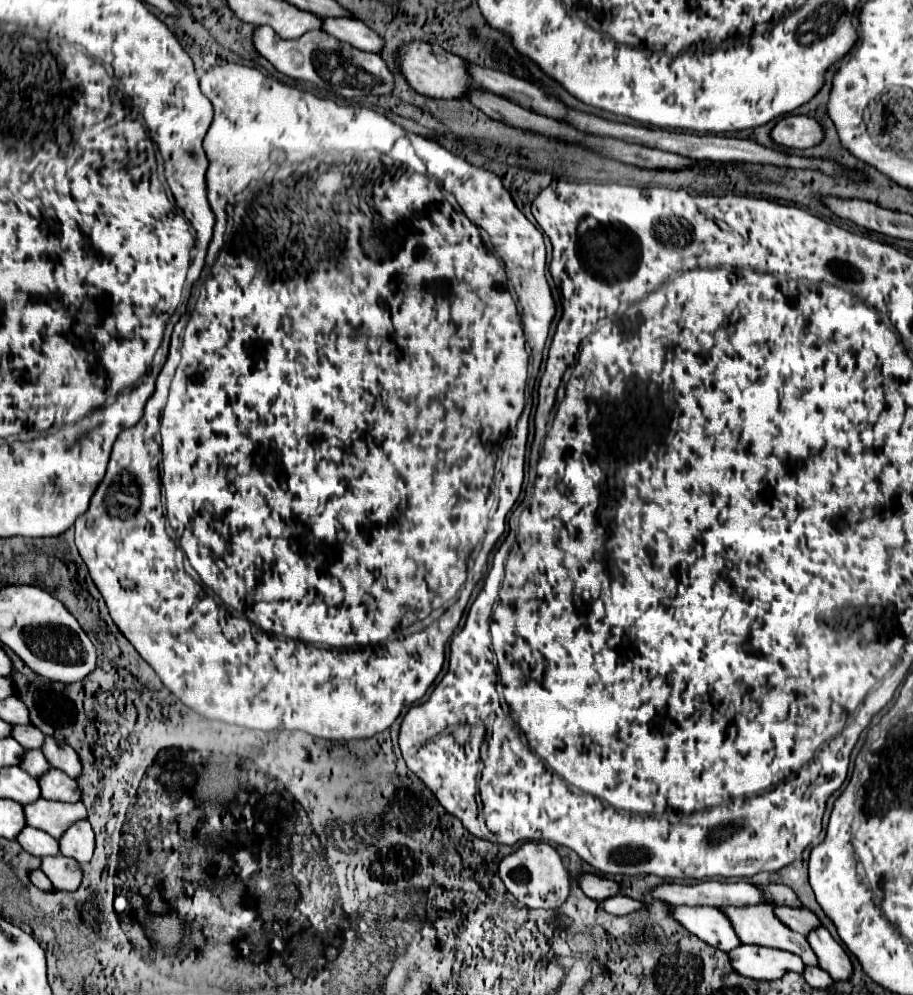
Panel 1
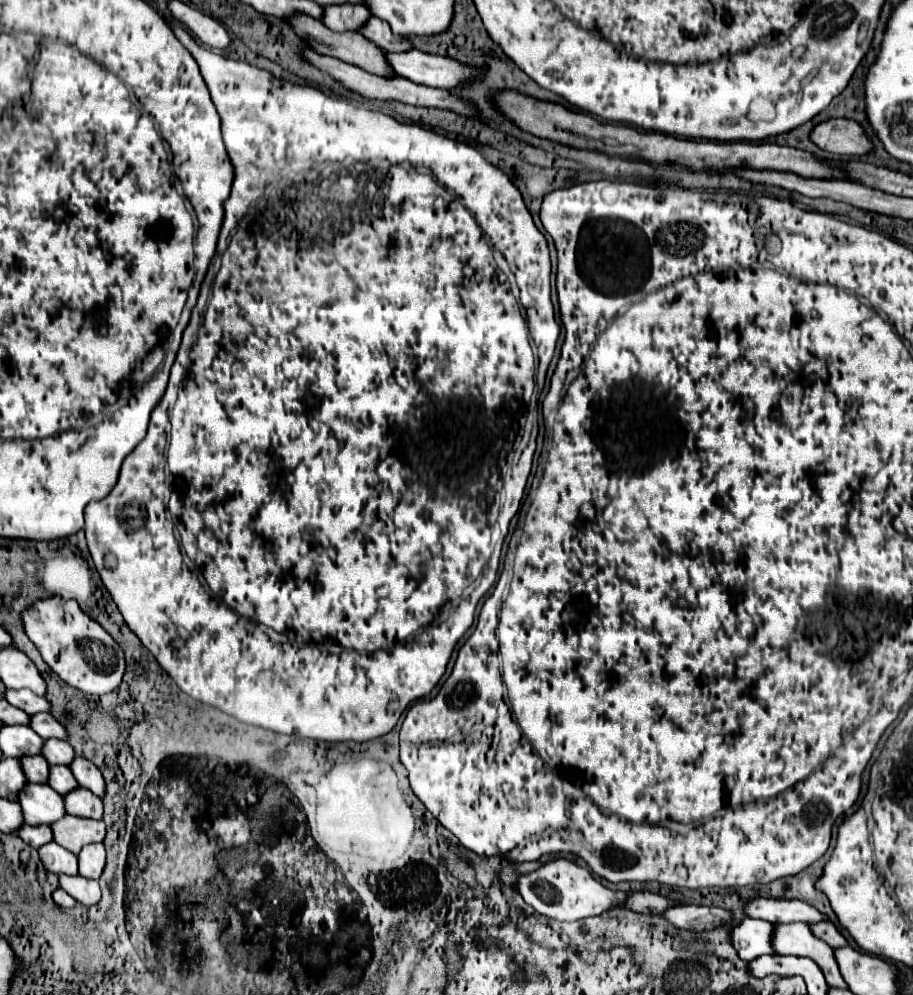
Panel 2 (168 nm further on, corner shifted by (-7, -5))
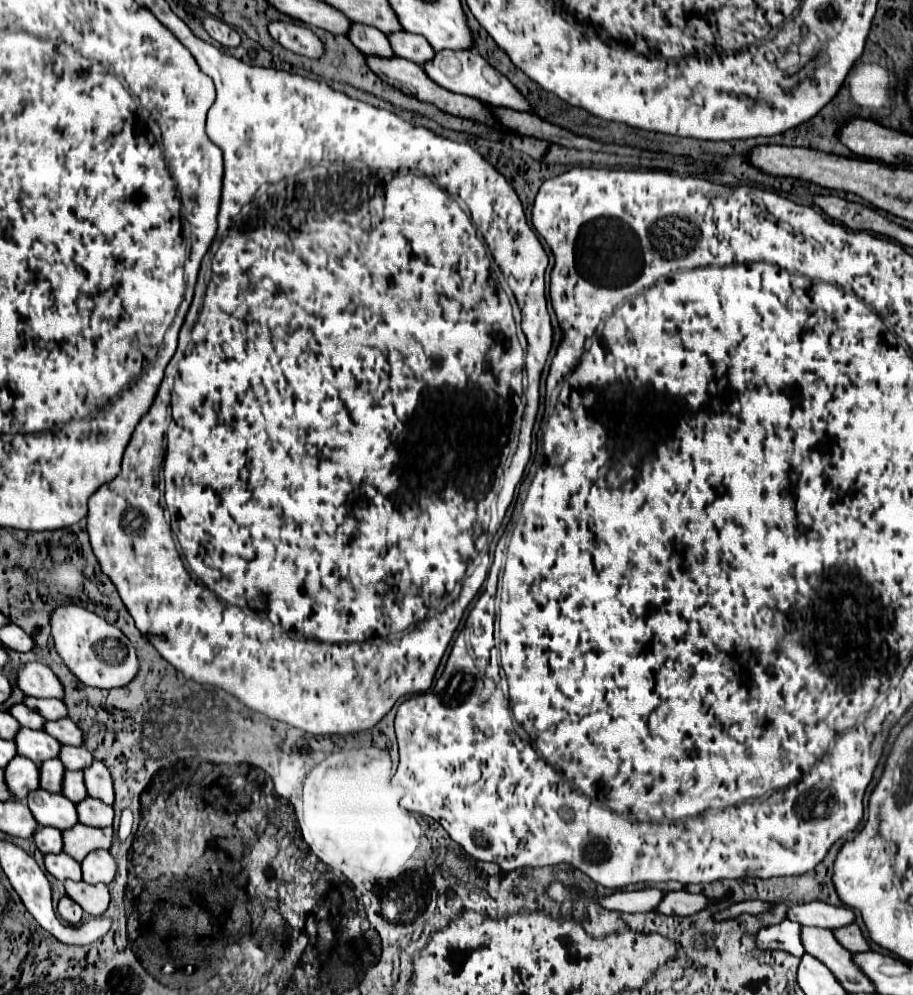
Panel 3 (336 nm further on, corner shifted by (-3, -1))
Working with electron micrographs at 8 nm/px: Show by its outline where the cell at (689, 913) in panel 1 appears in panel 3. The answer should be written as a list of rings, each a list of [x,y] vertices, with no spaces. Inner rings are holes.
[[[783,919],[777,925],[769,925],[757,931],[755,943],[759,949],[785,949],[787,953],[801,957],[805,953],[801,939],[799,939],[799,923]]]

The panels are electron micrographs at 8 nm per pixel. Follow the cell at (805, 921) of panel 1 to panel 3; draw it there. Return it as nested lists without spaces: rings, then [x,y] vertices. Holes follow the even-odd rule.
[[[855,923],[845,925],[845,927],[841,927],[841,929],[833,929],[833,935],[835,935],[835,939],[837,939],[847,951],[851,951],[851,953],[869,951],[869,945],[867,945],[865,937],[863,937],[861,929],[859,929]]]

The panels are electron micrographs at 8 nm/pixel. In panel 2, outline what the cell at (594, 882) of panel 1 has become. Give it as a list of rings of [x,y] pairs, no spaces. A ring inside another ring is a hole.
[[[639,891],[639,893],[629,893],[627,899],[627,907],[637,911],[637,913],[645,913],[645,915],[661,915],[667,909],[679,905],[677,901],[671,901],[663,895],[655,895],[649,891]]]

